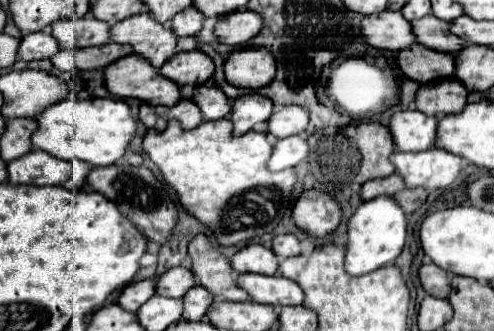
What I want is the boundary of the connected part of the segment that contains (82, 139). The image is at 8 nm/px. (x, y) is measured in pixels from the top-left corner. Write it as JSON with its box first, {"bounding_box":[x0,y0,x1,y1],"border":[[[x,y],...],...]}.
{"bounding_box":[32,97,136,167],"border":[[[88,97],[88,99],[64,99],[46,107],[36,117],[36,131],[32,135],[32,147],[46,151],[66,161],[86,161],[92,167],[114,165],[126,151],[128,141],[136,133],[136,123],[130,115],[130,107],[112,97]]]}

